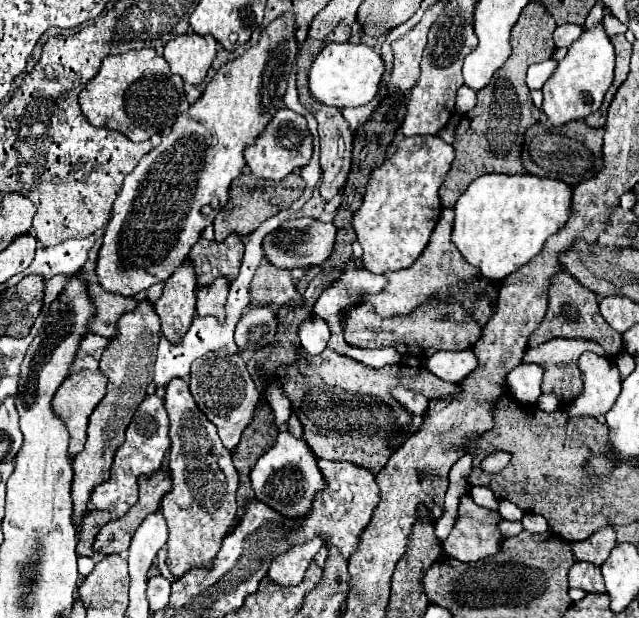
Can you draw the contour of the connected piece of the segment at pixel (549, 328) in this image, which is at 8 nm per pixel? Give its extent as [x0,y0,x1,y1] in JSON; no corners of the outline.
[528,271,622,357]

